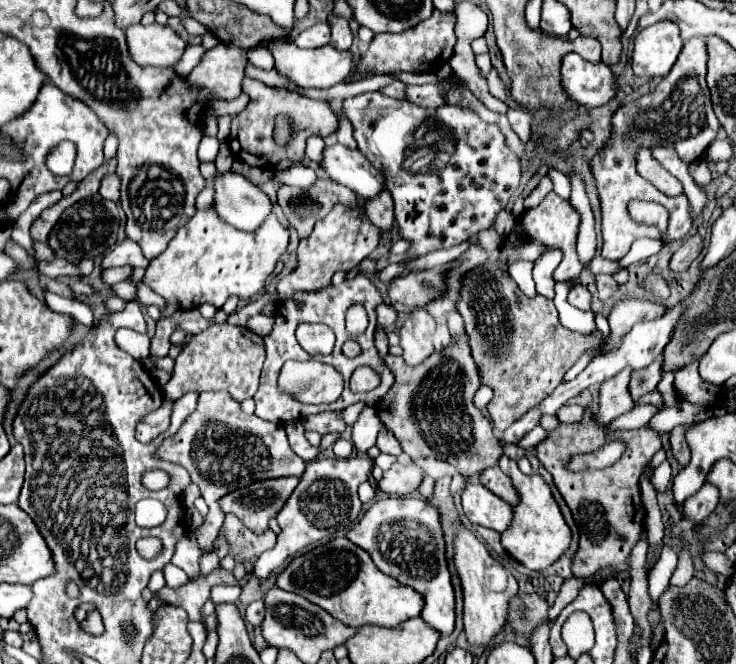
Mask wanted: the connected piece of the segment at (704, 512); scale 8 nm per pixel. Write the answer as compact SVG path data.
M706 482L700 488L700 492L696 492L684 502L684 516L694 522L702 522L716 508L718 500L720 500L720 490L714 484Z

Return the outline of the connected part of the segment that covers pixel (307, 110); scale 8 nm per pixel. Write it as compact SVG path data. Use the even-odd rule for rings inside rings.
M244 78L242 92L250 94L250 104L246 106L244 112L240 112L232 118L232 130L228 136L228 146L236 158L244 160L250 166L268 168L280 158L300 160L300 158L304 158L304 146L306 146L308 136L320 134L324 138L324 136L336 132L338 118L332 112L332 108L328 106L328 102L312 100L312 98L300 94L298 90L274 88L274 86L268 86L264 82L252 80L252 78ZM280 114L288 116L296 128L296 140L292 140L292 144L288 144L288 148L280 148L280 144L276 144L276 140L272 140L272 128L276 126L276 118Z

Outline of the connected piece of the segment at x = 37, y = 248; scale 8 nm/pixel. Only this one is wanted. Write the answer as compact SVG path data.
M34 240L34 258L36 260L52 260L54 258L54 252L48 244L40 244Z

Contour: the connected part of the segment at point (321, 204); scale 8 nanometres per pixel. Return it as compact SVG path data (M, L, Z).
M318 178L308 190L286 186L278 188L278 204L288 224L298 232L300 238L308 236L318 220L322 220L336 202L346 206L360 206L356 194L330 178Z

